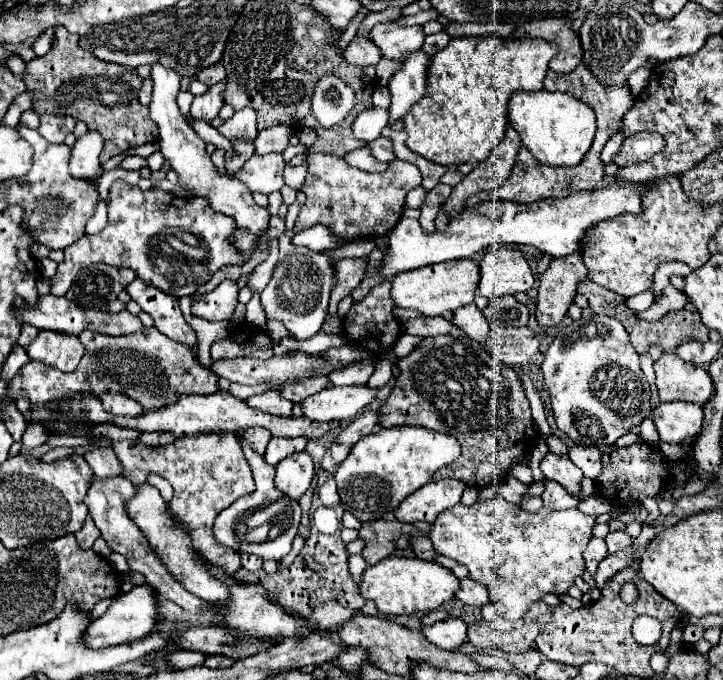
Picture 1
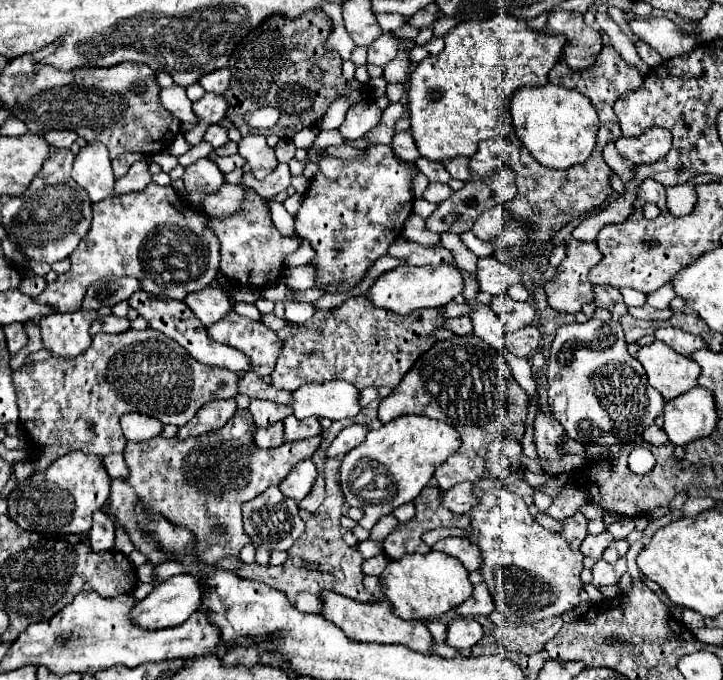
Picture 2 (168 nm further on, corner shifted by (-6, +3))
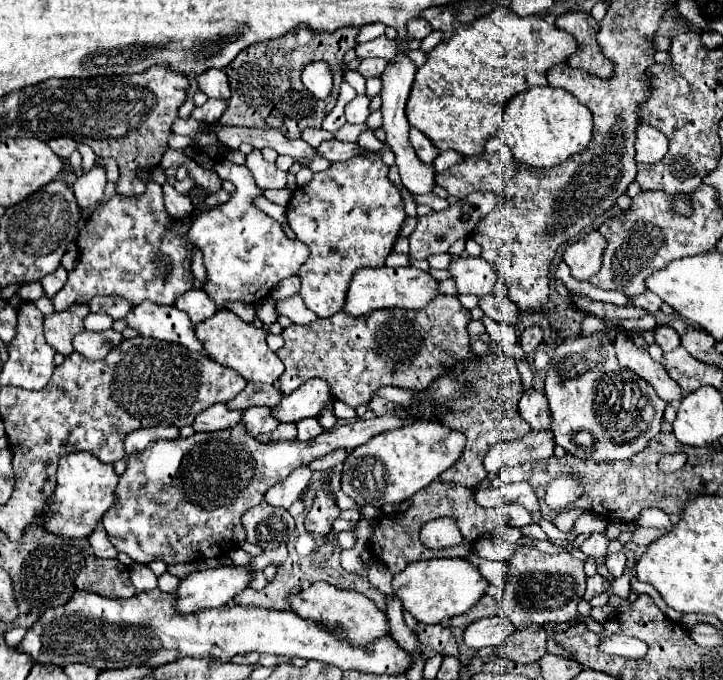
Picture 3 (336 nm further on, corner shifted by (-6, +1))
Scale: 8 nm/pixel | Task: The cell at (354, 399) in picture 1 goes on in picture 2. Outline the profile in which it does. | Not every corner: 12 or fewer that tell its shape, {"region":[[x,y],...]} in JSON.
{"region":[[340,379],[302,385],[288,405],[298,419],[360,413],[358,389]]}

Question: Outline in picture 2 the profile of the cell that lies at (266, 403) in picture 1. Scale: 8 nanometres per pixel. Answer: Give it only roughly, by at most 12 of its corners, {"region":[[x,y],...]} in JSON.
{"region":[[252,399],[256,427],[270,427],[292,413],[288,405]]}

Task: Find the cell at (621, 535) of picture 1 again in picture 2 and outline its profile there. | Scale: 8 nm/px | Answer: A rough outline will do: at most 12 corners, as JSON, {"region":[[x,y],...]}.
{"region":[[612,541],[602,559],[612,563],[626,555],[628,543]]}

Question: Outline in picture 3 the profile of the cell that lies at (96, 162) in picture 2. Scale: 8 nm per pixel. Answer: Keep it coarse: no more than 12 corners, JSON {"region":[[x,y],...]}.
{"region":[[106,167],[82,173],[74,195],[82,209],[100,201],[106,187]]}

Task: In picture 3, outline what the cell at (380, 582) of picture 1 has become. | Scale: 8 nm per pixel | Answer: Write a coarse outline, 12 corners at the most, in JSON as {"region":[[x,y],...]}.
{"region":[[468,559],[408,563],[394,595],[420,623],[468,611],[488,583]]}

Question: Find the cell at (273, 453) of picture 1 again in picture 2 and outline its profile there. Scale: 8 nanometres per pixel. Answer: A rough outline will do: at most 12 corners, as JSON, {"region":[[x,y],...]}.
{"region":[[316,417],[284,419],[284,439],[300,441],[322,433]]}

